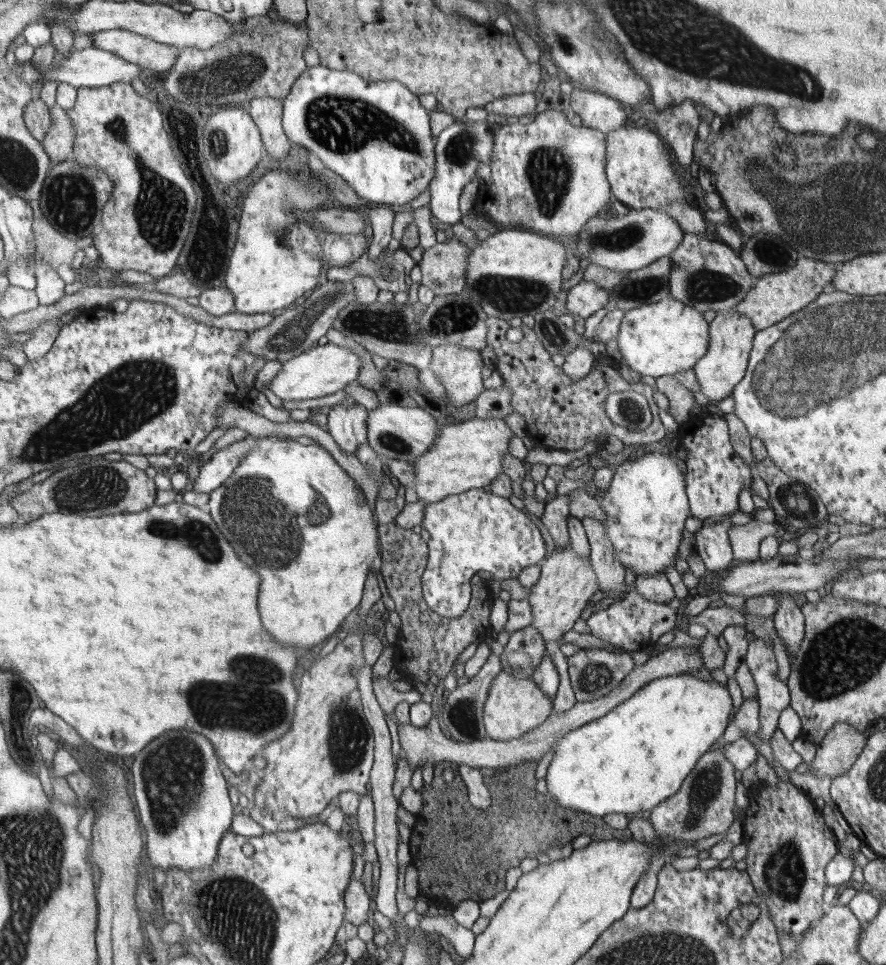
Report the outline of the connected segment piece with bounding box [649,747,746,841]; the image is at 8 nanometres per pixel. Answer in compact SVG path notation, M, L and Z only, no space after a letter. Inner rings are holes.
M721 747L706 752L684 779L678 792L652 809L649 820L657 836L674 836L682 840L697 841L713 834L727 832L735 820L744 822L746 808L735 806L738 781L735 778L735 770L734 764L726 760Z

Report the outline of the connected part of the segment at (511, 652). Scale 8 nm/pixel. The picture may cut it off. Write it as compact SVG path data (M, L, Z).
M525 626L510 634L500 655L502 671L518 679L530 679L545 653L544 640L534 626Z

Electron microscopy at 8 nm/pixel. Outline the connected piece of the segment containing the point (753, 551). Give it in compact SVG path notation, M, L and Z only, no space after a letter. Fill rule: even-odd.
M757 520L742 524L742 526L733 526L729 529L733 555L743 562L756 561L761 540L766 536L779 536L783 528L778 521L766 524Z

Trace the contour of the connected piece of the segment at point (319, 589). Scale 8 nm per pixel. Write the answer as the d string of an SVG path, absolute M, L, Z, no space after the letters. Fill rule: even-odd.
M260 437L257 442L257 448L253 448L248 452L239 463L236 470L226 483L220 488L210 493L208 499L208 507L210 517L216 522L217 528L221 529L222 534L226 536L226 540L230 544L234 544L234 552L238 552L238 558L254 568L258 572L258 576L262 576L262 592L258 592L258 612L262 614L262 626L270 632L270 636L274 640L278 640L280 644L288 644L288 646L296 646L296 648L311 649L314 644L324 642L328 636L336 633L340 628L342 620L361 604L363 597L364 583L372 566L374 566L374 574L378 572L378 564L374 564L376 556L382 555L382 546L376 544L376 538L380 539L378 526L376 524L377 517L374 512L374 506L368 506L370 499L366 495L360 495L357 490L360 486L334 461L334 458L322 447L318 445L302 446L297 439L279 437Z

